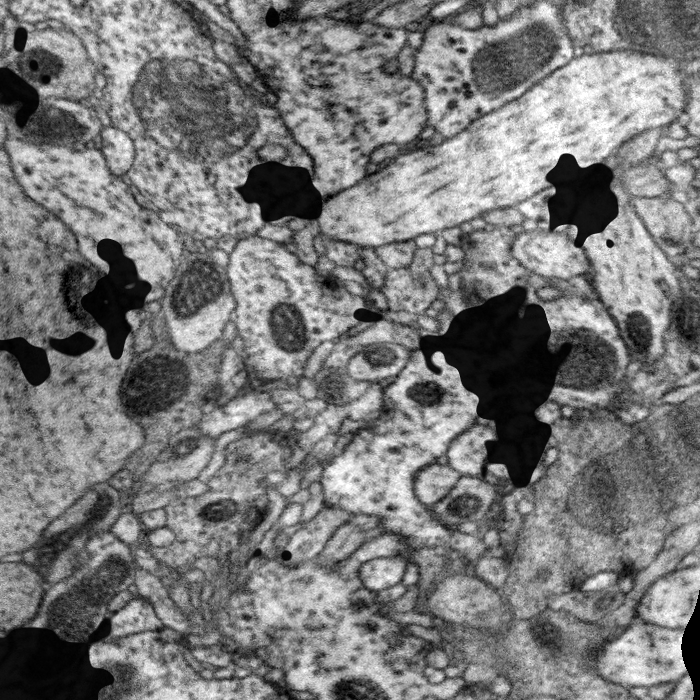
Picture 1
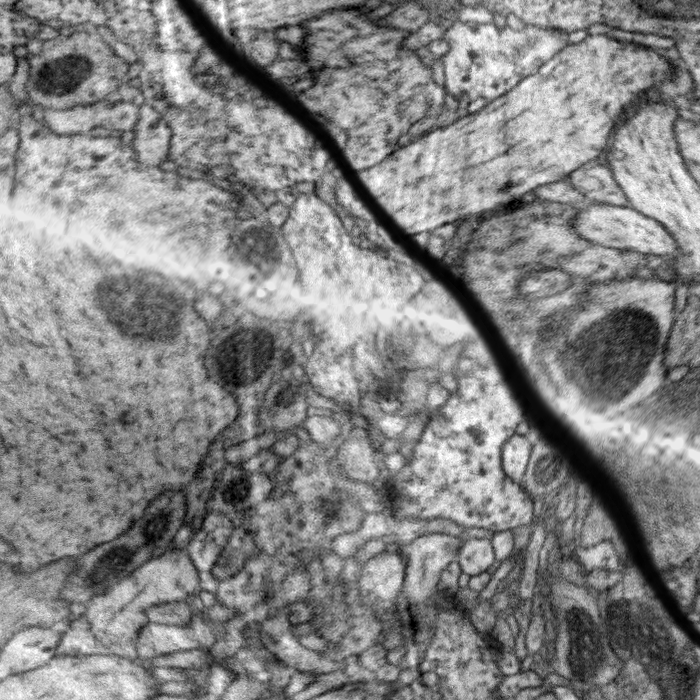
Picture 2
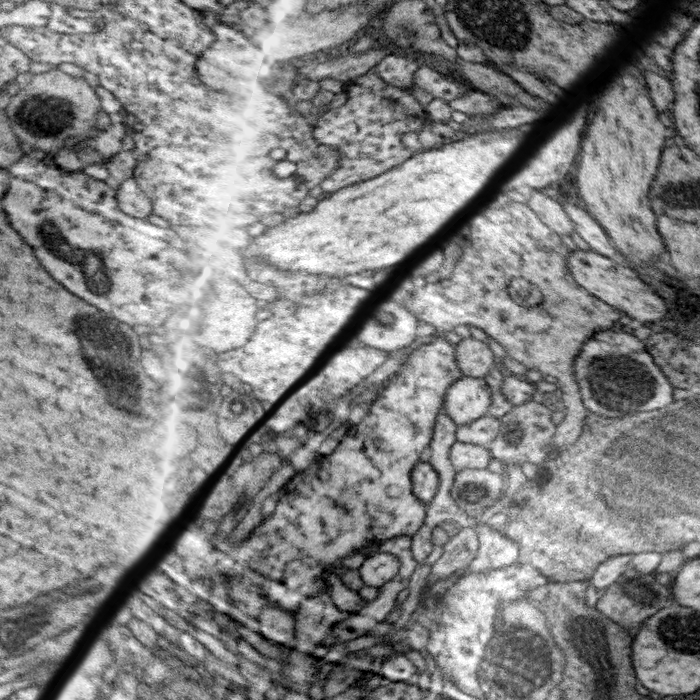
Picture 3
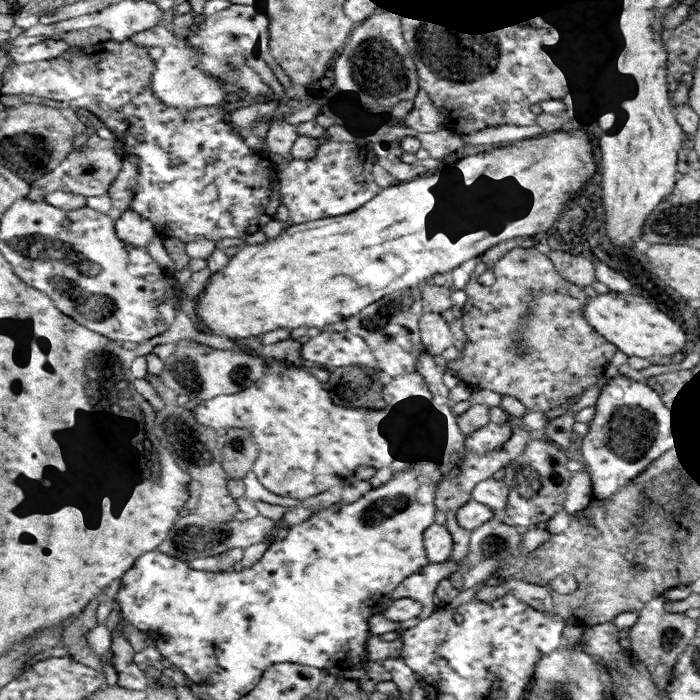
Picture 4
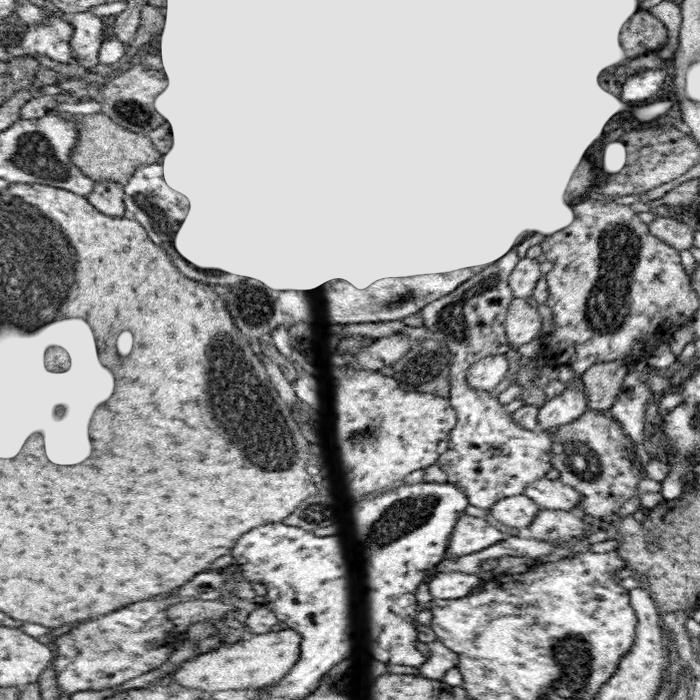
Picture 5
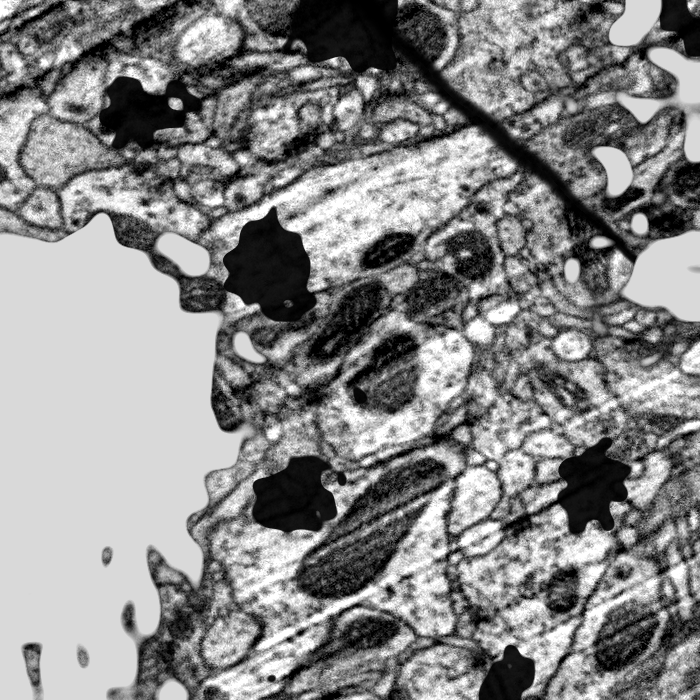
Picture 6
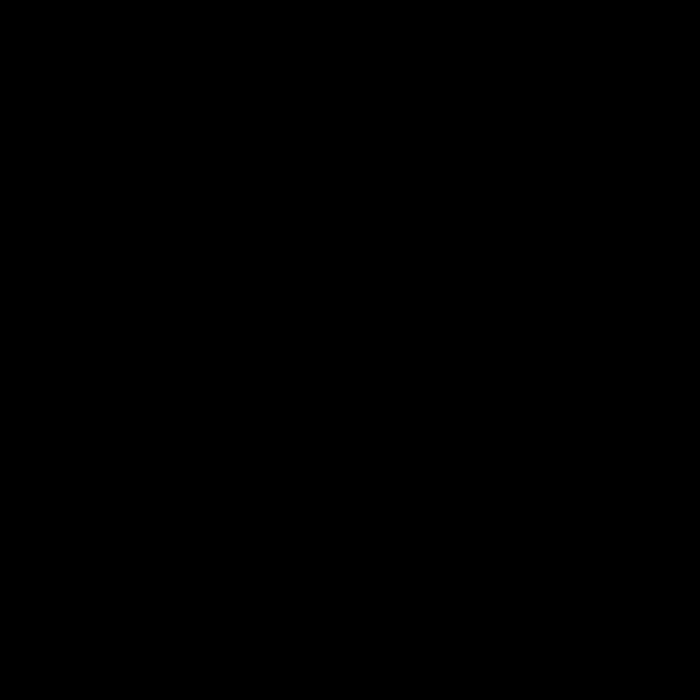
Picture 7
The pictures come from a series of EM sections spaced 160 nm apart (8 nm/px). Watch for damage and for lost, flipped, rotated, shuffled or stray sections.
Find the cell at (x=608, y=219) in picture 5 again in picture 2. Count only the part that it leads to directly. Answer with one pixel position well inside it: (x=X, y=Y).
(x=524, y=242)

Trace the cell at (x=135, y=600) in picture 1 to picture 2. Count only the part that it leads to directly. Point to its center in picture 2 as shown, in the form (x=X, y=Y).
(x=159, y=638)

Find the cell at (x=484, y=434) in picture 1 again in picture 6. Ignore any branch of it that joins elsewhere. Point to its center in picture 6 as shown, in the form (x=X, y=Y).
(x=575, y=345)

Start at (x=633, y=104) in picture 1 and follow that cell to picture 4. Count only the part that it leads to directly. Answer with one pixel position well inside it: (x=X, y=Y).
(x=315, y=274)

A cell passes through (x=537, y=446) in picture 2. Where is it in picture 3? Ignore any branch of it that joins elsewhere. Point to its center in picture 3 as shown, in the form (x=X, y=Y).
(x=472, y=490)

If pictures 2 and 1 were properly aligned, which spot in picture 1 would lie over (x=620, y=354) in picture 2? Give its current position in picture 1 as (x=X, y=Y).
(x=609, y=375)

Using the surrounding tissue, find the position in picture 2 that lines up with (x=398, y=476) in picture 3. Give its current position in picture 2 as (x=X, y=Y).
(x=495, y=459)

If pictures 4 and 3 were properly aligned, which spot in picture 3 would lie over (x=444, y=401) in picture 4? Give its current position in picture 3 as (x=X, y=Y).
(x=434, y=338)

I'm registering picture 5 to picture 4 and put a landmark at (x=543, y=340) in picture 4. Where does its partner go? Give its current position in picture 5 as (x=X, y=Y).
(x=623, y=302)

